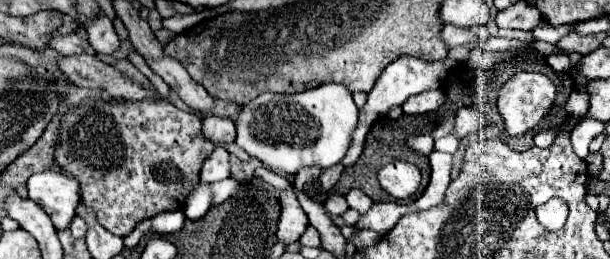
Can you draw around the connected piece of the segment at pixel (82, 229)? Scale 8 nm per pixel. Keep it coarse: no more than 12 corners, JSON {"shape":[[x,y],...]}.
{"shape":[[75,216],[69,230],[75,238],[85,238],[87,222]]}

